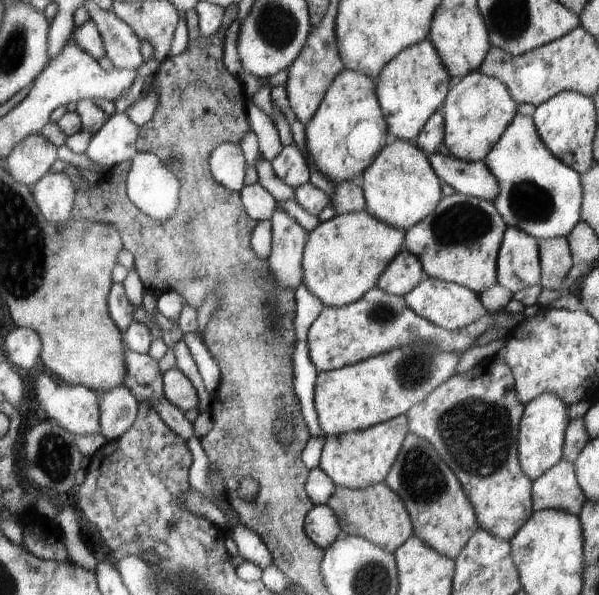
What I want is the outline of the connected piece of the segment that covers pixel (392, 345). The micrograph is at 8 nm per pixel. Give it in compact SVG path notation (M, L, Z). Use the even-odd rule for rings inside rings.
M376 287L366 296L343 308L325 306L309 331L309 354L319 375L324 372L356 365L416 342L430 342L441 352L464 353L474 341L501 318L501 313L524 314L525 305L514 299L497 312L488 312L480 321L464 329L447 330L424 319L408 305L405 296L395 296Z

